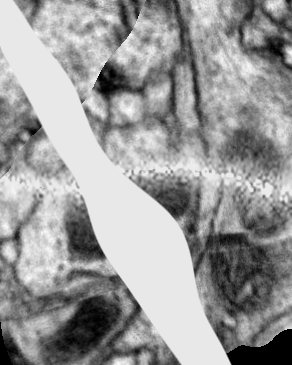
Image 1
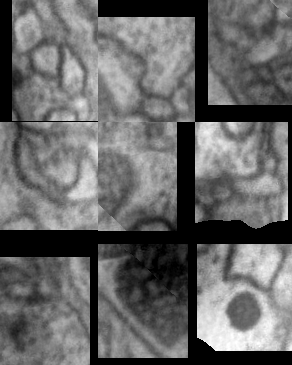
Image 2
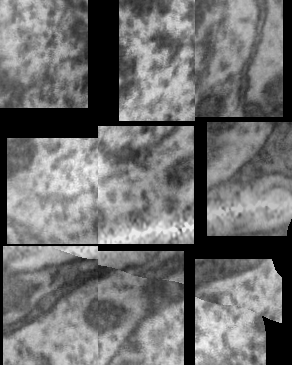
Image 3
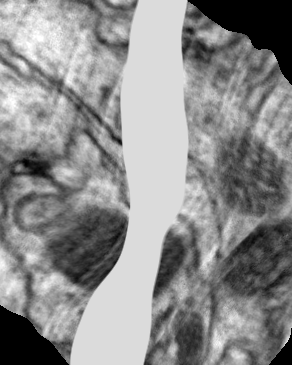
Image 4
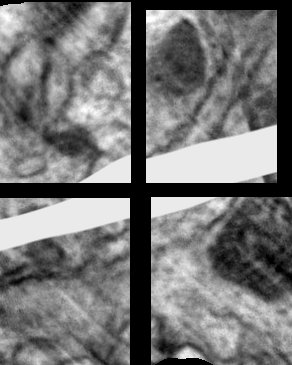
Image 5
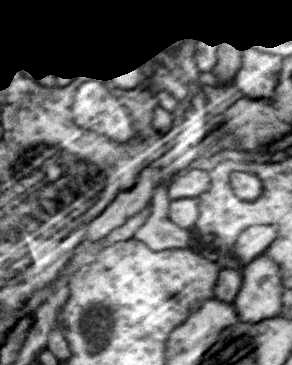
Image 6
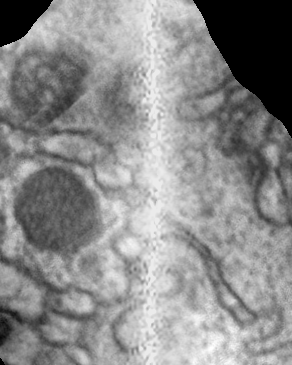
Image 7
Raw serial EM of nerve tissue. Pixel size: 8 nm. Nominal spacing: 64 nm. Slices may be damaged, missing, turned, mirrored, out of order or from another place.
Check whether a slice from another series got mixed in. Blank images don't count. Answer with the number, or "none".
3

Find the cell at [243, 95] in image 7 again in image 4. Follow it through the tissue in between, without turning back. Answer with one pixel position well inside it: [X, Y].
[269, 61]

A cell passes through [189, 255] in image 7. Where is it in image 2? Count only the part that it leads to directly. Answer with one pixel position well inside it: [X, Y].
[216, 156]

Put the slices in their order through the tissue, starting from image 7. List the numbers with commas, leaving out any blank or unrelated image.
7, 4, 1, 5, 6, 2

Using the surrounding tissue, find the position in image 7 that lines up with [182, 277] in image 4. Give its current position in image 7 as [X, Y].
[31, 165]

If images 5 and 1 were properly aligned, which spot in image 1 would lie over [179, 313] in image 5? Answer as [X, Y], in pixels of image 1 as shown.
[257, 72]

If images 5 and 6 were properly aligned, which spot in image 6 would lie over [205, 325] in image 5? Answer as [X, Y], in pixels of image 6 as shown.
[110, 112]

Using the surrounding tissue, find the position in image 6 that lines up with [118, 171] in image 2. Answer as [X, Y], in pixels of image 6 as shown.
[29, 155]

